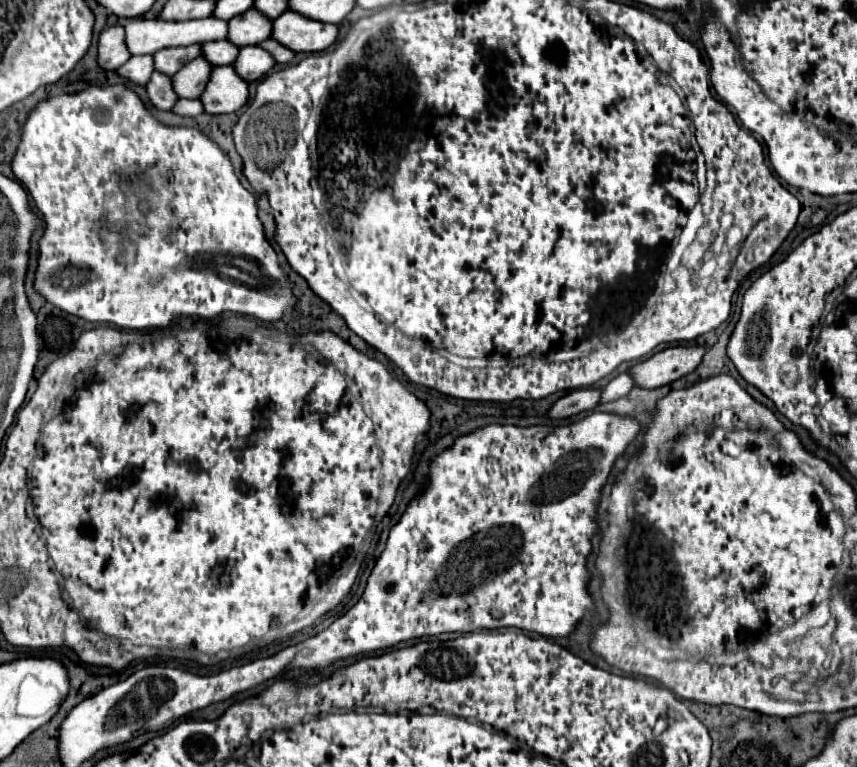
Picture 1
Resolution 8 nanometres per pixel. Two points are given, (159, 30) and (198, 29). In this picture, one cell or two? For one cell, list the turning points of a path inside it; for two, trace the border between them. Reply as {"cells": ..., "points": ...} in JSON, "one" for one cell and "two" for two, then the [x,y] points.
{"cells":"one","points":[[178,28]]}

